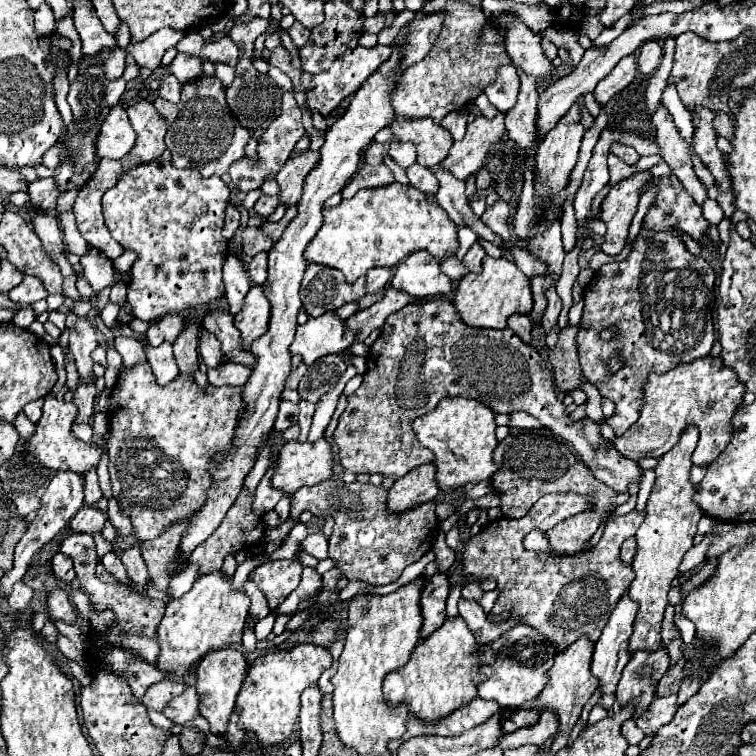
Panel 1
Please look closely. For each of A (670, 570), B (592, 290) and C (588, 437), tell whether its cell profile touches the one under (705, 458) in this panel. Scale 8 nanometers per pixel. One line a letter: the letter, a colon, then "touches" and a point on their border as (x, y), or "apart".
A: touches (679, 437)
B: touches (639, 412)
C: touches (622, 454)

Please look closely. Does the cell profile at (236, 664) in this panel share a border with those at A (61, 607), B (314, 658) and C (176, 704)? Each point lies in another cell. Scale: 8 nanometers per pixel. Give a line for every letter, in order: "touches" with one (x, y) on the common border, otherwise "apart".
A: apart
B: touches (240, 687)
C: touches (198, 698)

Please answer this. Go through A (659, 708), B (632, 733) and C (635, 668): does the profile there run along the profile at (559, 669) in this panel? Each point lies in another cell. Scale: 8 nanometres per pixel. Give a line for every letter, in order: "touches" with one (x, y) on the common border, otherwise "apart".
A: apart
B: apart
C: apart

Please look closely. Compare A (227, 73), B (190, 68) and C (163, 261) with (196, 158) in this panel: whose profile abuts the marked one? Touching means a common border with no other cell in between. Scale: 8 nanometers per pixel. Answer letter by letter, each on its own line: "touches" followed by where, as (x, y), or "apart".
A: touches (220, 80)
B: touches (194, 82)
C: touches (189, 168)

